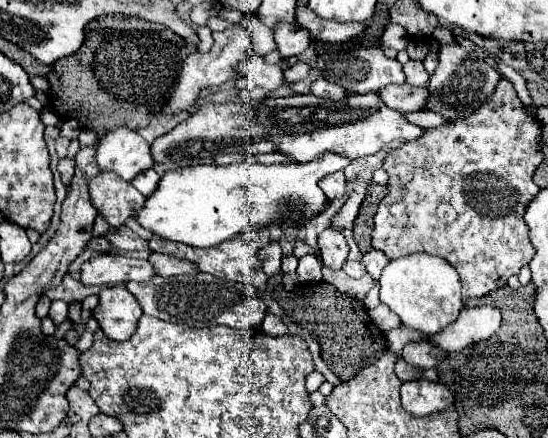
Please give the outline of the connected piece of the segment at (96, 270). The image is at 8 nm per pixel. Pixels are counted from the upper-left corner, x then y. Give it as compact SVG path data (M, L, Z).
M100 255L82 265L82 285L102 283L126 283L126 281L148 281L154 275L152 265L146 259L130 259L122 255Z

